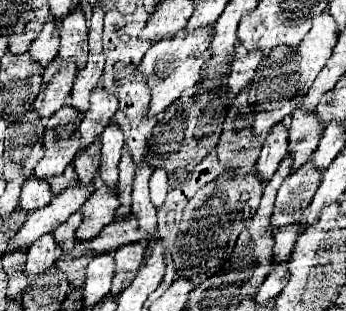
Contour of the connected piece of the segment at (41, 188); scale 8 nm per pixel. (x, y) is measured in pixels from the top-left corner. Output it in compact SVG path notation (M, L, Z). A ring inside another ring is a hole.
M34 174L24 182L22 186L22 196L20 196L20 206L26 212L34 212L42 206L46 206L46 202L52 200L52 192L48 186L48 180L40 180Z

